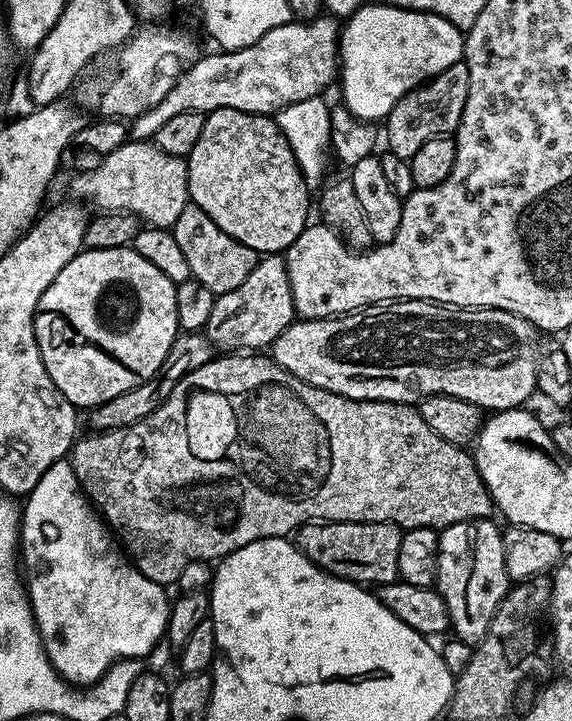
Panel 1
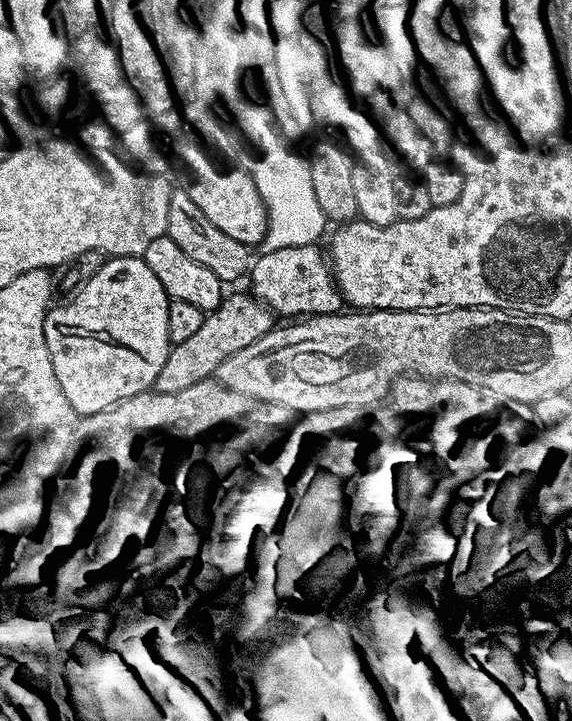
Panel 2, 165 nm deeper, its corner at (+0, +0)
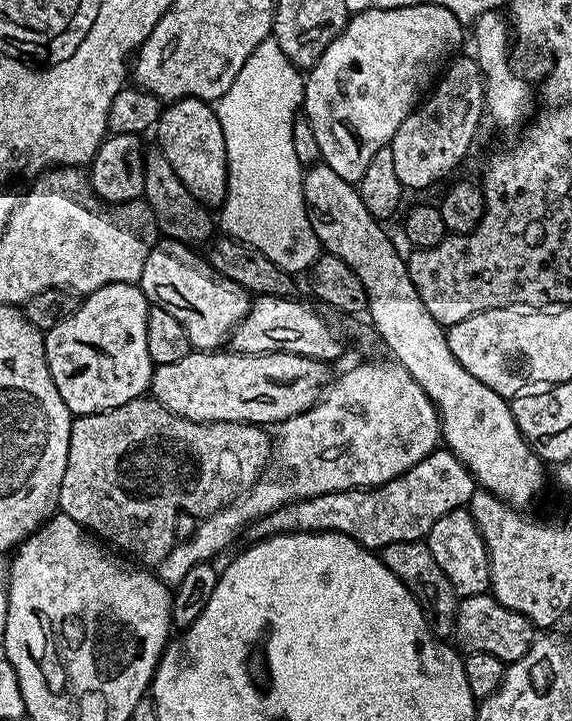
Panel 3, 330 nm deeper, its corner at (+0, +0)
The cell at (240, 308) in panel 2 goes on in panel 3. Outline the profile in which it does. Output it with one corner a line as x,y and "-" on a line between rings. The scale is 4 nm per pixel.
258,296
249,303
248,313
230,333
231,351
247,356
271,352
289,352
306,358
333,362
344,352
341,333
336,333
314,309
297,298
287,296

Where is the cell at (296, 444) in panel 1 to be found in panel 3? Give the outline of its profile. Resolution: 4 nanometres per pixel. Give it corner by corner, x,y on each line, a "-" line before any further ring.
151,398
131,400
122,406
114,406
105,412
95,412
89,416
77,416
72,421
70,430
70,450
66,458
66,474
62,474
60,487
59,511
65,516
74,518
82,527
95,534
101,541
107,542
113,549
135,558
141,565
158,566
170,554
170,550
178,543
175,536
175,518
177,513
185,512
197,518
203,518
222,510
226,505
232,504
249,486
255,482
256,477
269,467
270,457
274,452
274,440
267,436
265,429
259,424
239,424
238,422
214,422
203,424
182,418
166,406

